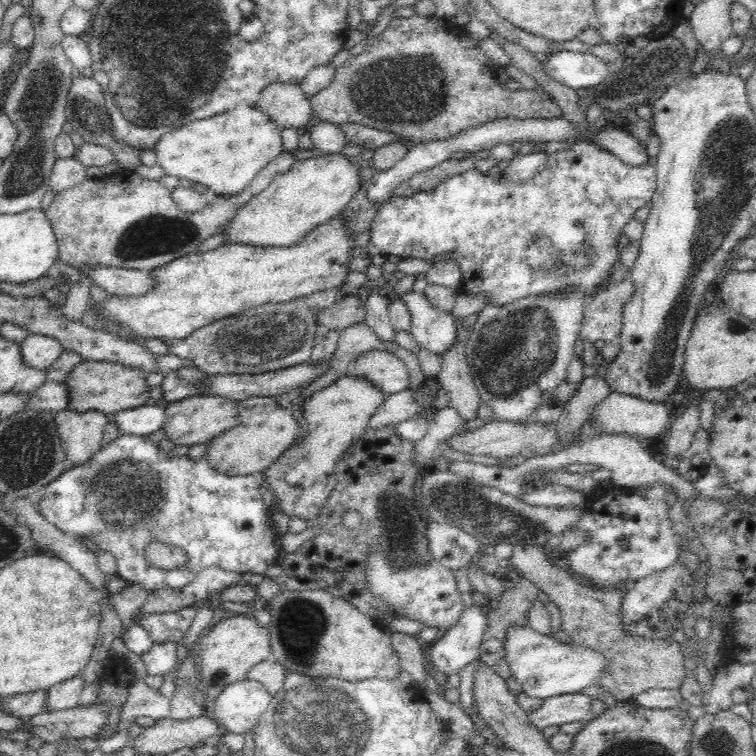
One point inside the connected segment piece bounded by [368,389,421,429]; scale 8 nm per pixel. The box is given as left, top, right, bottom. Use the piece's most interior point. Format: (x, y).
(399, 406)

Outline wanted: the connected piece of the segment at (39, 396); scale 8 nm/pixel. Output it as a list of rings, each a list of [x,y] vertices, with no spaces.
[[[46,381],[35,388],[25,407],[40,412],[57,412],[67,408],[67,386],[63,382]]]

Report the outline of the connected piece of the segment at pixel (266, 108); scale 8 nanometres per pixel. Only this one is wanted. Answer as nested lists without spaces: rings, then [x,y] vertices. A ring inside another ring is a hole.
[[[278,82],[264,86],[254,108],[268,115],[280,128],[302,128],[312,118],[309,98],[297,84]]]

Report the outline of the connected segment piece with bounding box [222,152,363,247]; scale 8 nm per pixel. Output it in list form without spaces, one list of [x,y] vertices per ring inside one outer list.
[[[342,152],[298,160],[288,172],[276,176],[263,192],[253,197],[239,209],[239,212],[236,212],[233,220],[222,232],[226,237],[225,242],[228,244],[274,247],[288,247],[298,244],[304,238],[303,236],[312,232],[316,226],[325,224],[334,216],[340,215],[362,187],[360,167],[353,164],[348,157],[344,157]]]

